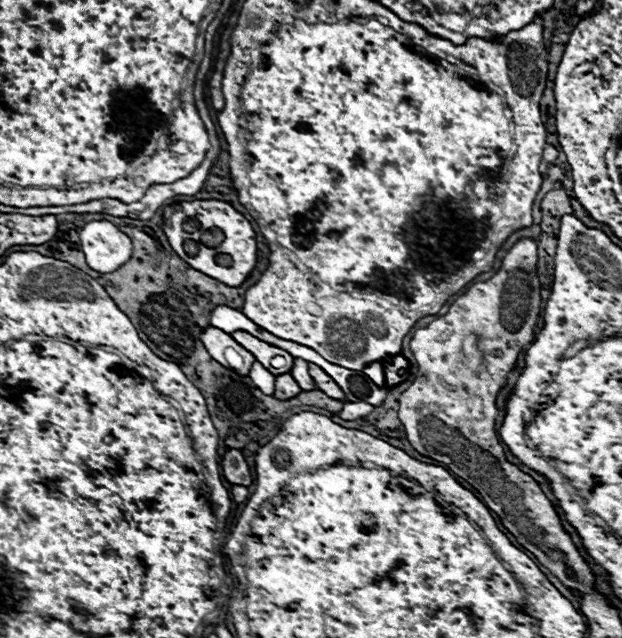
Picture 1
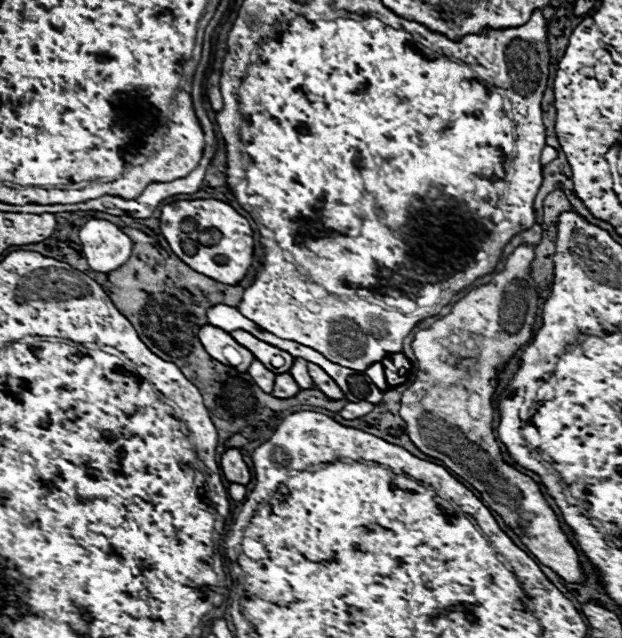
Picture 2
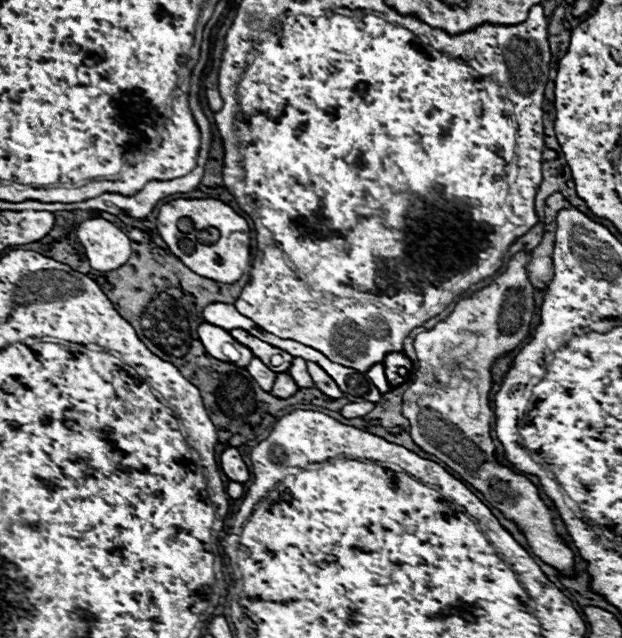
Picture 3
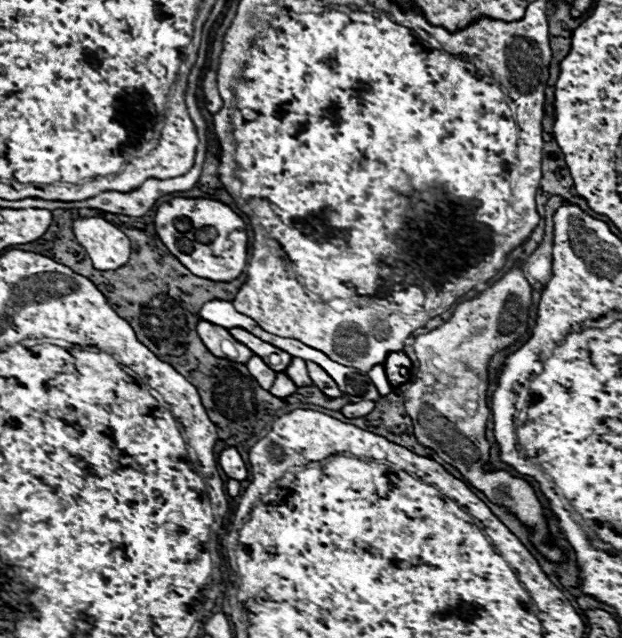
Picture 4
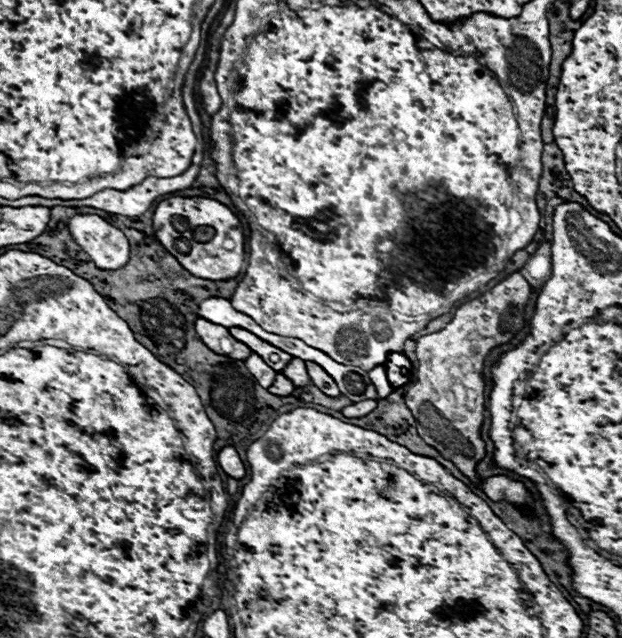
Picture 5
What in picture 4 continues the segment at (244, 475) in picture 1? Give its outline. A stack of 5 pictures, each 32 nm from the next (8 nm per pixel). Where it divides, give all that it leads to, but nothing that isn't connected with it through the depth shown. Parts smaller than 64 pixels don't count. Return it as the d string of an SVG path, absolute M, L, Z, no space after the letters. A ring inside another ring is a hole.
M228 446L228 448L224 448L224 450L220 452L218 464L220 464L220 468L224 470L224 474L226 474L228 478L234 478L234 480L238 480L238 482L242 482L242 480L248 478L246 464L244 464L244 460L240 458L238 450L232 448L232 446Z

